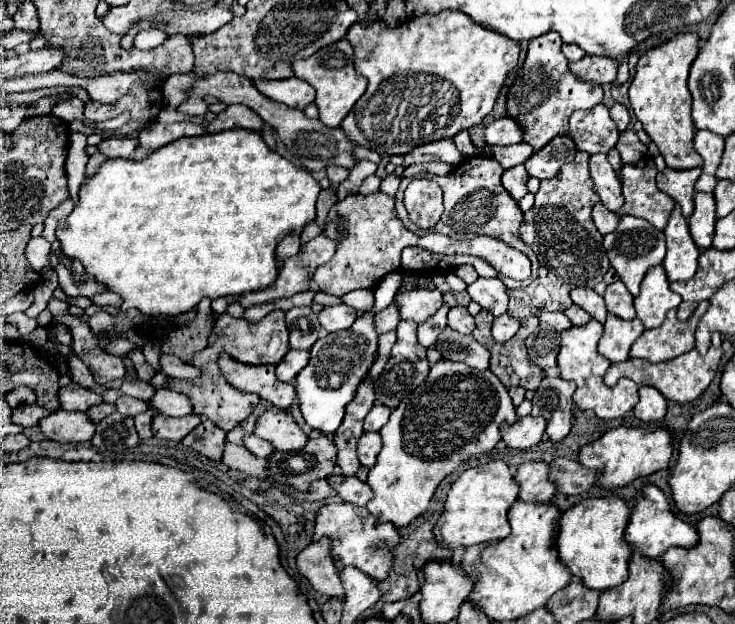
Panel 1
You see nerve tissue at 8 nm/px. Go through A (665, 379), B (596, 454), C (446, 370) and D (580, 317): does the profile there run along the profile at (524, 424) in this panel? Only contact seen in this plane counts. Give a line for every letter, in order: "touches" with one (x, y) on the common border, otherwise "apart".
A: apart
B: apart
C: touches (506, 423)
D: apart

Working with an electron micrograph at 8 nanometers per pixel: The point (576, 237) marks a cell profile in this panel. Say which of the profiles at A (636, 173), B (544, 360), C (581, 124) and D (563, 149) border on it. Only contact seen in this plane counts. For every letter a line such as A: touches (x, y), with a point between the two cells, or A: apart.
A: apart
B: touches (549, 311)
C: touches (584, 151)
D: touches (560, 168)

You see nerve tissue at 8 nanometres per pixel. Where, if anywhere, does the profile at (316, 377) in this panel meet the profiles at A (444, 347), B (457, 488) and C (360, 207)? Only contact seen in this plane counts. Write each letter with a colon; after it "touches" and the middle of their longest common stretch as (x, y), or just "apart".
A: apart
B: apart
C: touches (385, 276)

